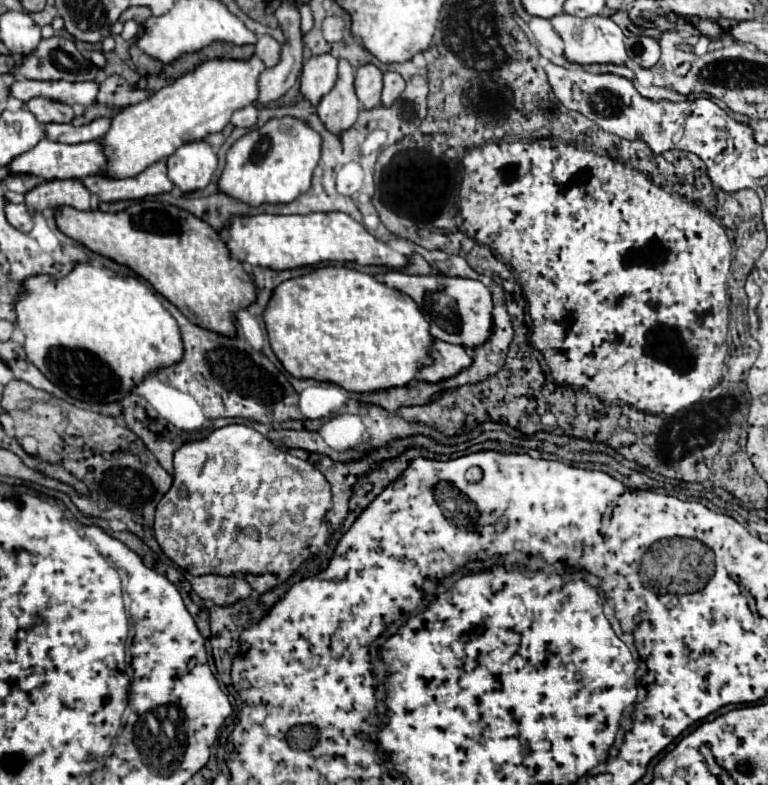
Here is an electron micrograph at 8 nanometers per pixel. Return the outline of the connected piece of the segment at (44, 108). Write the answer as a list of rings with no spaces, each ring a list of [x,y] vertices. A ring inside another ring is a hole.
[[[31,98],[25,106],[43,124],[49,124],[49,122],[71,122],[73,116],[75,116],[73,108],[69,104],[55,102],[55,100],[49,100],[49,98]]]

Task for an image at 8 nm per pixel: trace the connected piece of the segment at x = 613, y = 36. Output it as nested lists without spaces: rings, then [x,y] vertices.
[[[559,14],[551,18],[553,28],[565,42],[565,58],[579,64],[595,64],[595,62],[613,62],[625,64],[627,50],[625,50],[625,34],[621,28],[607,16],[589,16],[589,18],[575,18],[571,14]]]

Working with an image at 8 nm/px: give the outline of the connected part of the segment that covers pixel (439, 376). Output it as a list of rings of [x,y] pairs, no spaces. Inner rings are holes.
[[[443,340],[431,342],[431,358],[433,364],[421,366],[419,370],[419,378],[427,382],[441,382],[445,378],[451,378],[471,364],[471,356],[463,346],[447,344]]]

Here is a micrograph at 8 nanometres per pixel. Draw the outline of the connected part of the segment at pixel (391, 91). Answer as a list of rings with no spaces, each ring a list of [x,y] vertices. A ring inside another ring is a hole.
[[[391,70],[385,72],[385,86],[383,86],[381,102],[385,106],[393,104],[399,98],[399,94],[403,92],[403,88],[405,88],[405,80],[403,80],[403,76],[399,72],[391,72]]]

